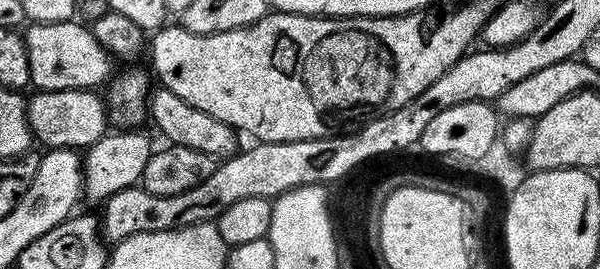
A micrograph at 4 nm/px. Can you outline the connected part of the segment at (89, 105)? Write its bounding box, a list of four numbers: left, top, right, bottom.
[26,88,109,150]

